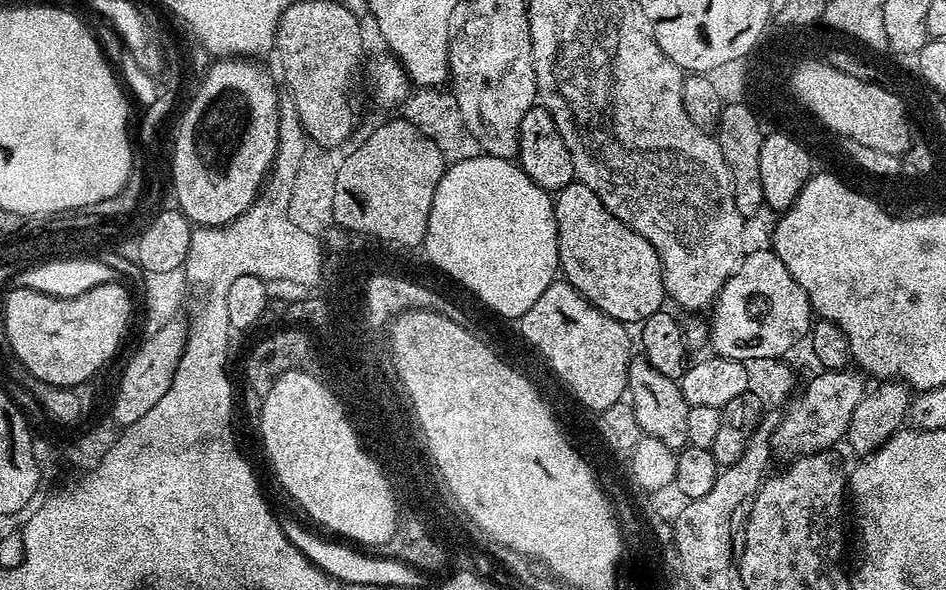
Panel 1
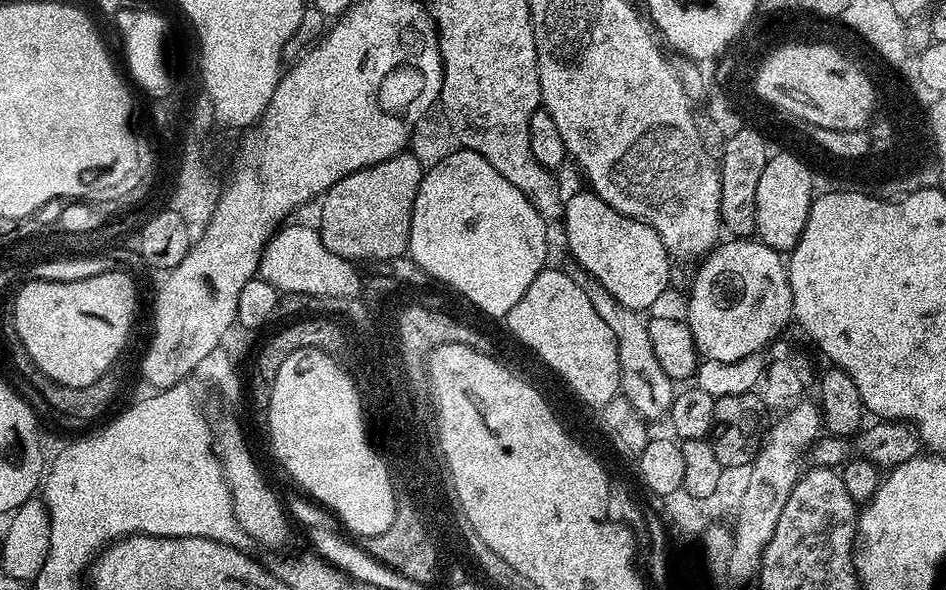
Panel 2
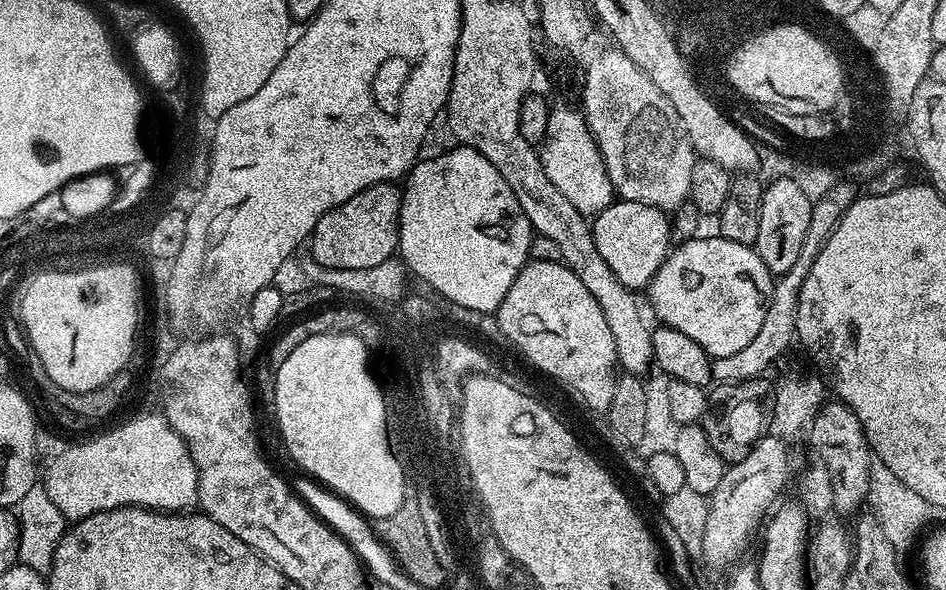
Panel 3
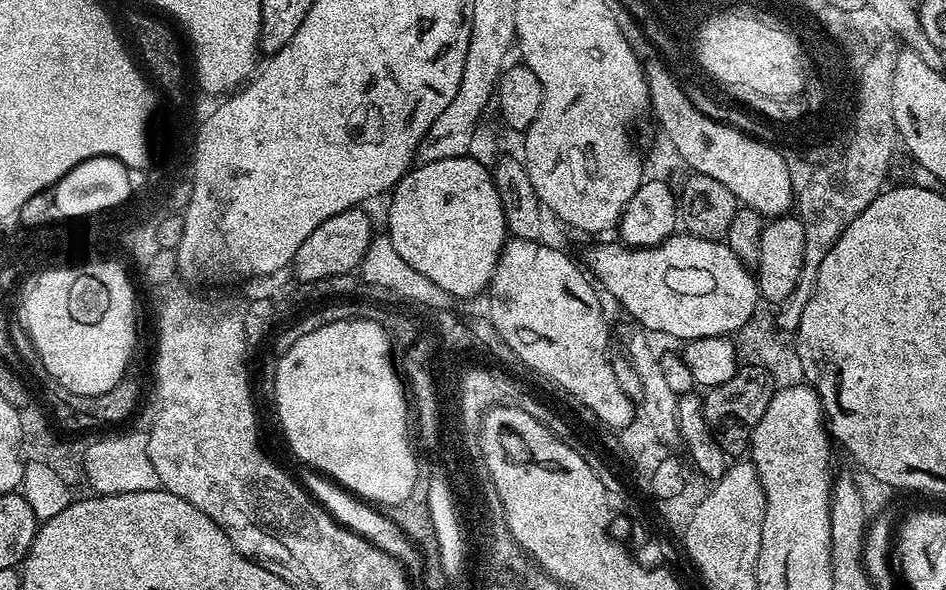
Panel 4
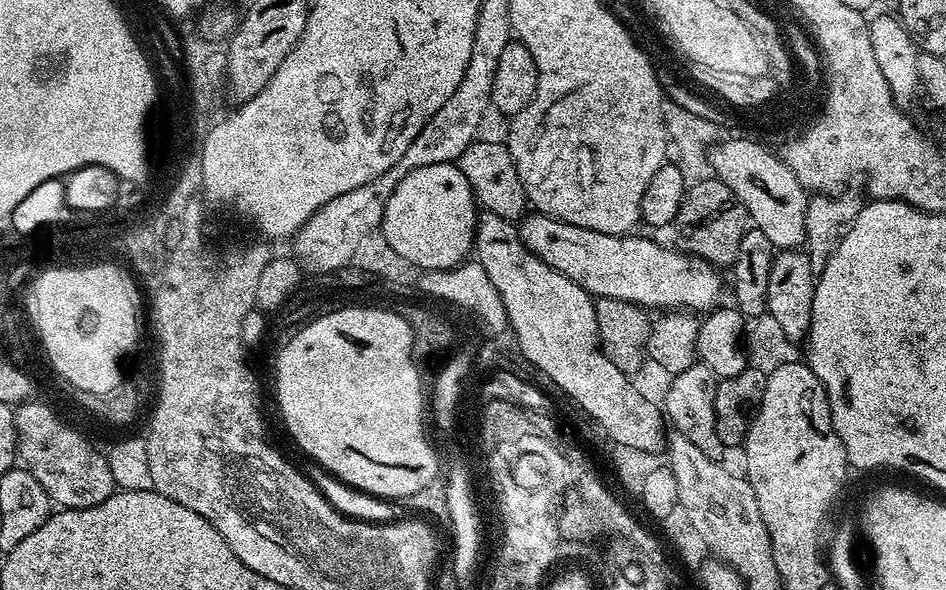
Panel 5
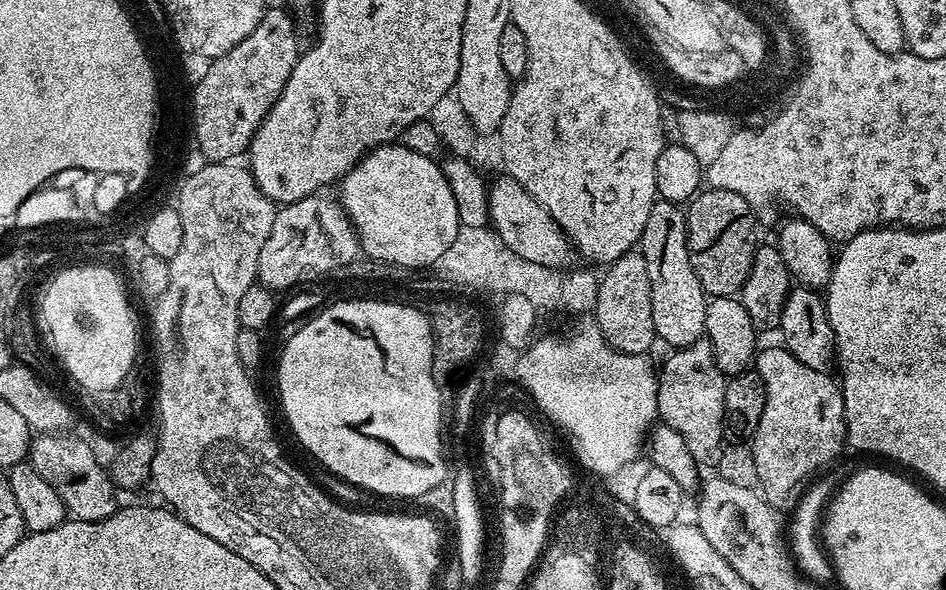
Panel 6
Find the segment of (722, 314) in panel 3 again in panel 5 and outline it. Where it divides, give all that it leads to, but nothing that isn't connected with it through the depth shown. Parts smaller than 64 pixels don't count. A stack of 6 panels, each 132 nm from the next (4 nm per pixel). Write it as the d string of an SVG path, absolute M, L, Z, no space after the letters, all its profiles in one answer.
M538 211L525 215L519 221L518 231L524 245L538 258L542 258L546 266L558 270L558 274L566 274L570 282L578 282L578 286L582 286L582 290L586 290L593 298L605 296L625 300L639 304L645 310L691 310L696 314L717 307L721 273L715 264L704 261L700 256L689 255L675 247L663 248L644 236L636 236L637 234L598 234L598 230L586 230L582 226L567 224Z

